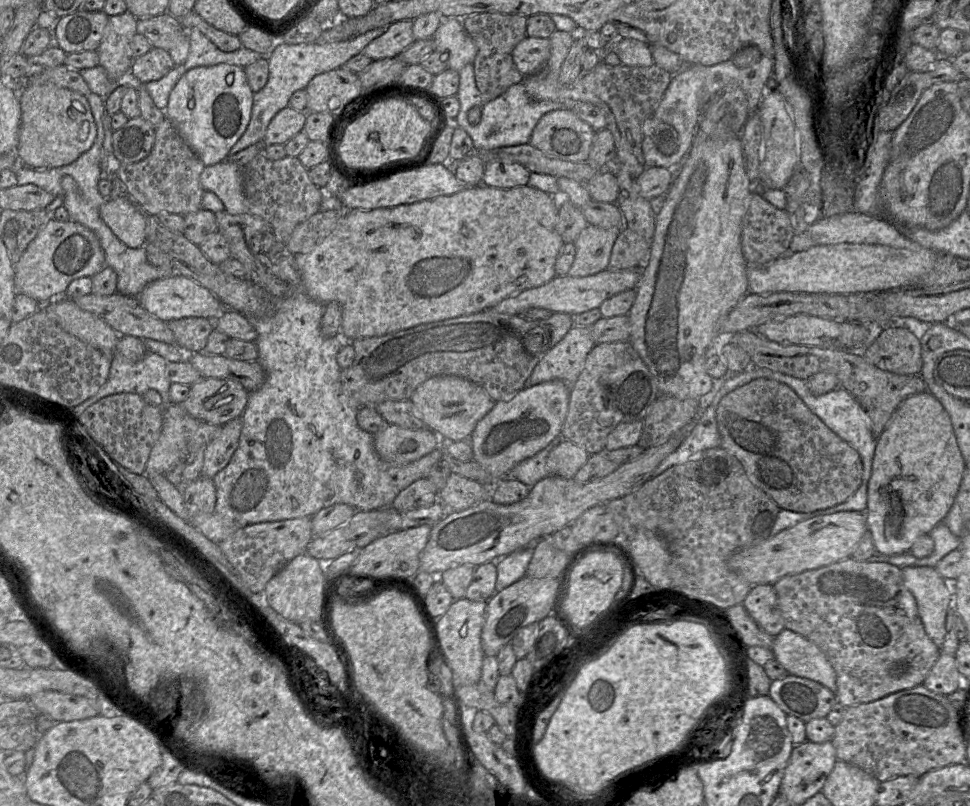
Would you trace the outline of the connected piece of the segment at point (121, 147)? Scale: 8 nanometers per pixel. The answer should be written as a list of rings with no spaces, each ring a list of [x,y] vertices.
[[[142,117],[132,118],[112,134],[116,164],[136,163],[146,158],[155,143],[156,128]]]

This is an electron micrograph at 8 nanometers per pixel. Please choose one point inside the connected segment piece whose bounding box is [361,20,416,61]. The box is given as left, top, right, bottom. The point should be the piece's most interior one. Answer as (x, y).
(399, 35)

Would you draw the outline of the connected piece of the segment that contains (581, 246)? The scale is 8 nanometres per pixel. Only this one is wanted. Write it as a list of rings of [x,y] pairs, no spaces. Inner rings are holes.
[[[588,225],[573,242],[576,248],[574,262],[567,273],[584,277],[608,269],[613,245],[621,228],[601,228]]]

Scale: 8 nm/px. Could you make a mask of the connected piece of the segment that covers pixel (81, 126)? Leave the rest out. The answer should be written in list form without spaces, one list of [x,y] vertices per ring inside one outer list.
[[[25,84],[19,93],[19,101],[21,118],[14,152],[25,167],[49,169],[65,166],[94,144],[97,126],[83,94],[54,84]]]

